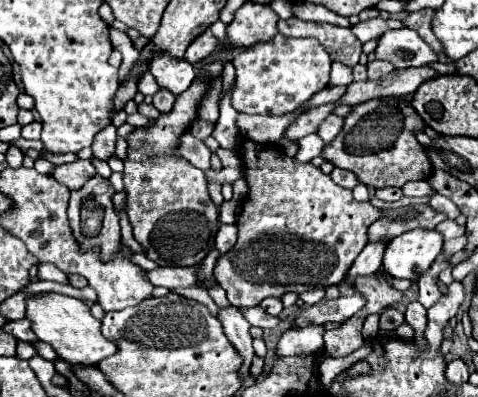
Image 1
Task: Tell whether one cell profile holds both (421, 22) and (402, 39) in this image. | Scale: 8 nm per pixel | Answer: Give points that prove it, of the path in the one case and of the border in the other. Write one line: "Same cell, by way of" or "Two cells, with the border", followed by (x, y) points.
Two cells, with the border (406, 27), (414, 29), (416, 32), (418, 32), (418, 34), (436, 52), (438, 52), (439, 61)

